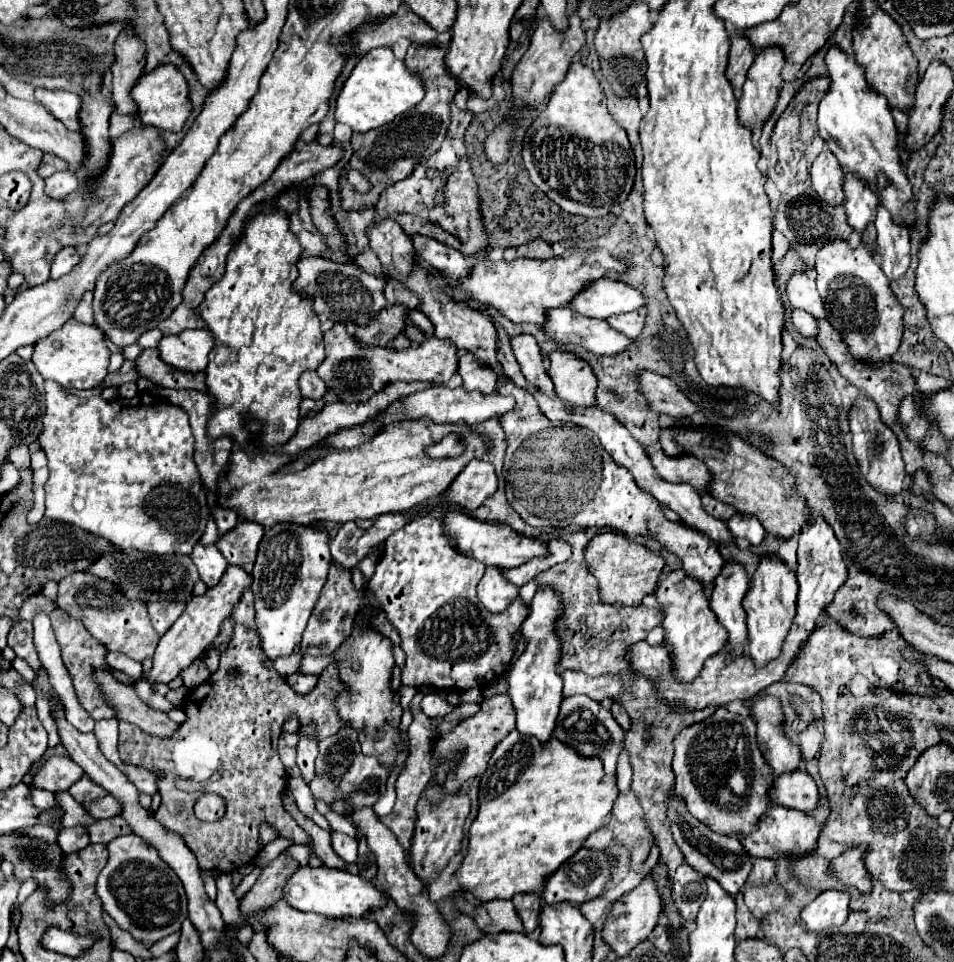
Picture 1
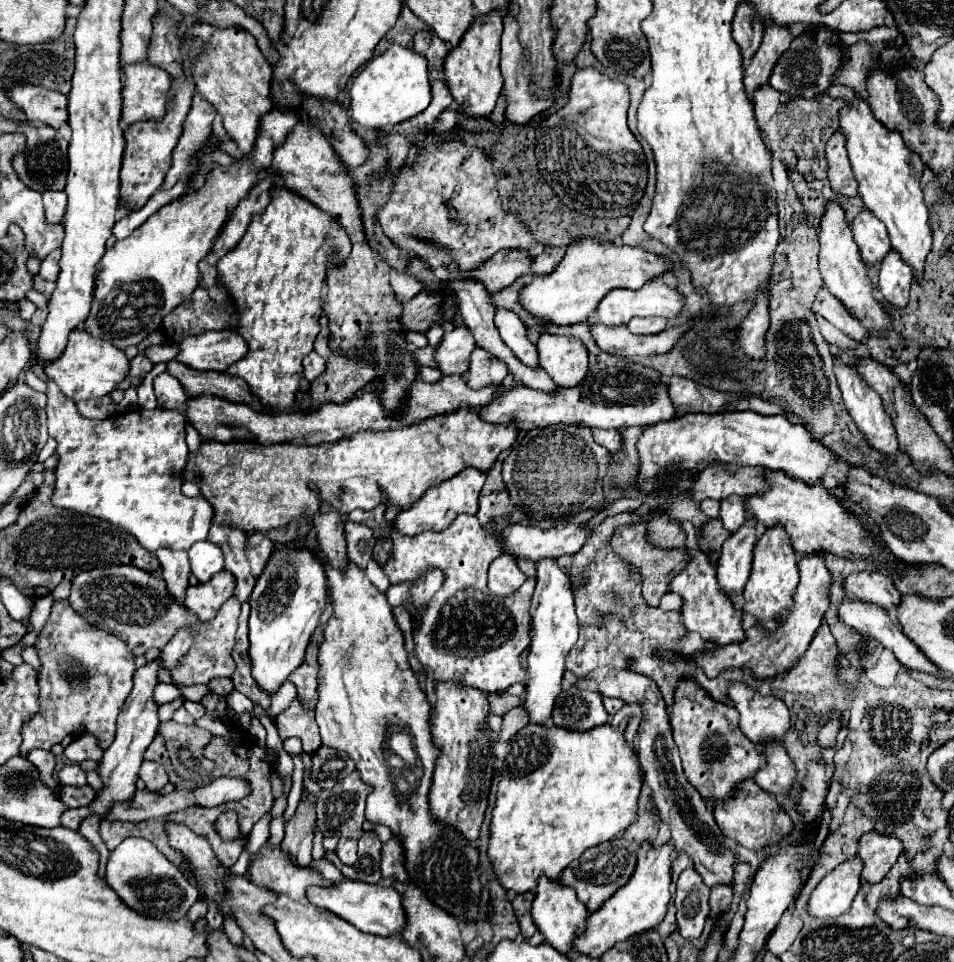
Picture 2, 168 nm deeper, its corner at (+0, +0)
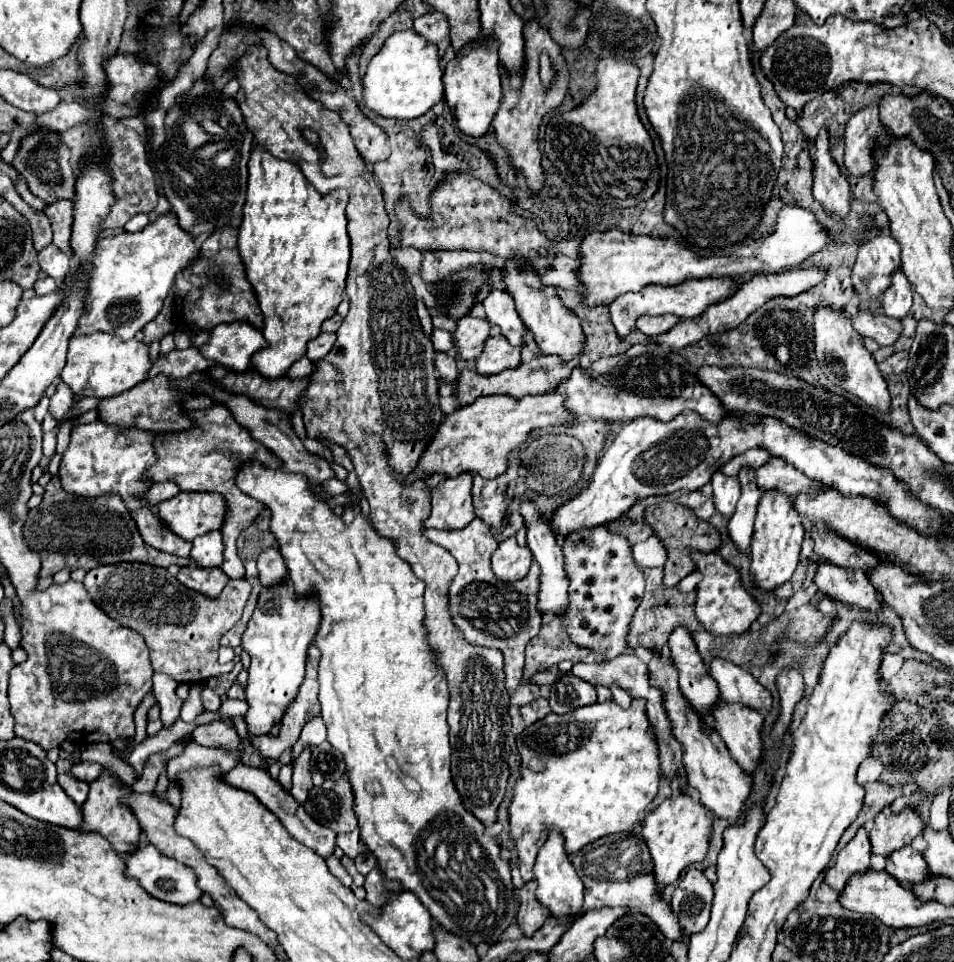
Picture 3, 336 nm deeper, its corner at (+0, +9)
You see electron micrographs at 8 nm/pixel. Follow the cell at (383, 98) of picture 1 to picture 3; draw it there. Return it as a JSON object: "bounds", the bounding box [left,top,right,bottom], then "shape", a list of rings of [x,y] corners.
{"bounds":[362,29,444,119],"shape":[[[414,29],[396,31],[386,39],[382,49],[372,57],[362,83],[364,83],[366,105],[372,111],[396,119],[422,117],[438,101],[444,99],[438,47],[426,41],[424,37],[420,37]]]}

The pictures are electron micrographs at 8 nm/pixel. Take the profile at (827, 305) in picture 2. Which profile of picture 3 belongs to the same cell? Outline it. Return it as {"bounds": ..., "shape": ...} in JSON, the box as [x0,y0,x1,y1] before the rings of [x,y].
{"bounds":[852,311,902,347],"shape":[[[858,311],[852,317],[854,329],[864,335],[872,337],[880,347],[888,347],[898,341],[902,335],[902,323],[898,319],[890,319],[884,313],[868,313],[868,311]]]}

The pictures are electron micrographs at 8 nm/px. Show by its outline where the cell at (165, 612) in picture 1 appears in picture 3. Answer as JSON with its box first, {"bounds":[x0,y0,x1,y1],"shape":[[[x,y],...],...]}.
{"bounds":[132,507,192,557],"shape":[[[138,507],[136,511],[132,511],[132,517],[134,517],[136,527],[138,527],[140,535],[144,537],[144,541],[152,543],[154,549],[160,549],[160,551],[172,553],[172,555],[180,555],[180,557],[190,555],[192,543],[184,541],[182,537],[176,537],[176,533],[172,533],[168,529],[168,525],[164,525],[164,521],[160,523],[154,509]]]}

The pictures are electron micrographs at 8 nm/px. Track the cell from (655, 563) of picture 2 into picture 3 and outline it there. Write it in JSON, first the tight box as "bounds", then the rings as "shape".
{"bounds":[644,501,720,587],"shape":[[[664,501],[664,503],[658,503],[656,507],[648,507],[644,519],[654,529],[654,533],[664,541],[664,545],[668,549],[668,561],[664,567],[664,583],[668,587],[678,585],[686,575],[690,575],[696,569],[696,563],[690,557],[690,553],[694,549],[716,551],[720,547],[720,533],[716,531],[716,527],[712,527],[706,521],[700,521],[694,515],[694,511],[690,511],[688,507],[684,507],[676,501]]]}

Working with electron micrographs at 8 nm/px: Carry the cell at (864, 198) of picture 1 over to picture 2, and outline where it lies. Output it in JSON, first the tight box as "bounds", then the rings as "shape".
{"bounds":[852,208,892,264],"shape":[[[862,208],[854,218],[852,234],[866,264],[880,262],[892,248],[884,222],[880,222],[880,218],[876,218],[876,214],[872,214],[872,210],[868,208]]]}

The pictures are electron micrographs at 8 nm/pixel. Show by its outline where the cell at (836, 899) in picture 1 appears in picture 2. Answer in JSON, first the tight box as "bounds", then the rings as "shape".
{"bounds":[808,858,862,918],"shape":[[[850,858],[834,868],[812,892],[808,900],[808,914],[812,918],[838,918],[850,910],[856,892],[860,890],[862,862]]]}

